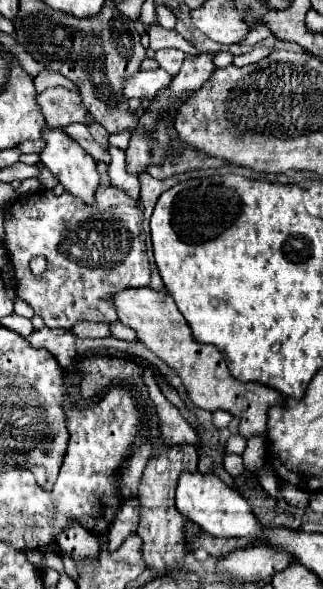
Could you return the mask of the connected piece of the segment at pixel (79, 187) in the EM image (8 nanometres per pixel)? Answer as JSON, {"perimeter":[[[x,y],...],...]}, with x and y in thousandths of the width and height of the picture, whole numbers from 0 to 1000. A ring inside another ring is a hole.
{"perimeter":[[[139,216],[127,233],[139,239],[139,250],[121,260],[127,277],[183,304],[183,311],[201,317],[201,324],[257,338],[263,345],[288,345],[288,331],[294,331],[300,314],[307,314],[307,294],[294,287],[294,270],[189,219]]]}

